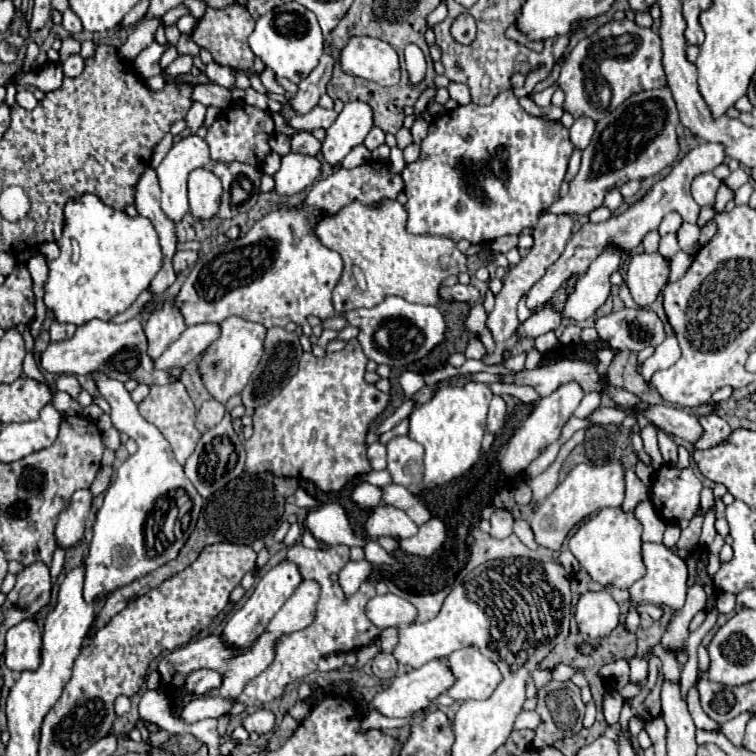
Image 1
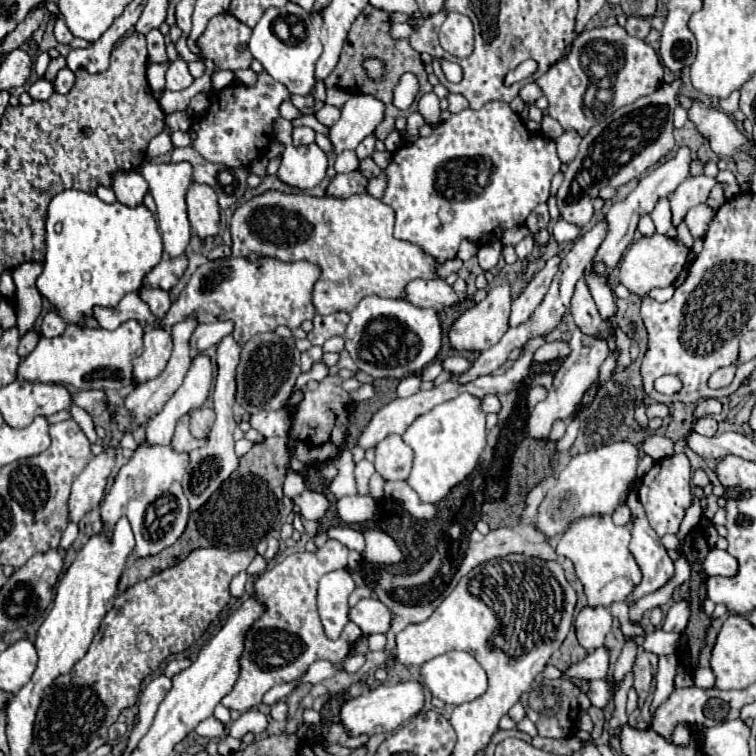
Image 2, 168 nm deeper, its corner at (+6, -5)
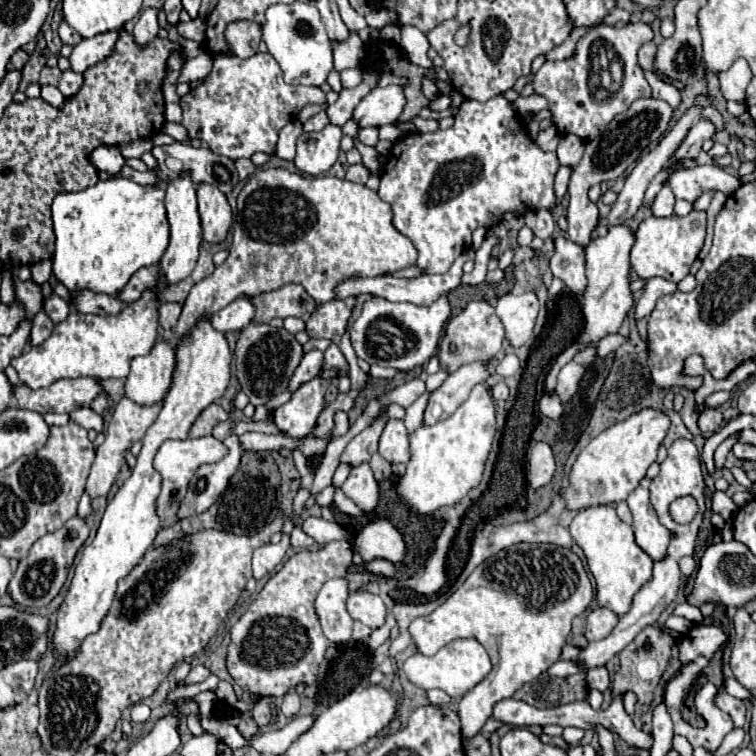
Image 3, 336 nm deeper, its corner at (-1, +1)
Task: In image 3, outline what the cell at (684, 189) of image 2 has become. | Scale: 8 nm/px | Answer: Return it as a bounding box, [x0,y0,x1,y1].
[669,165,741,203]

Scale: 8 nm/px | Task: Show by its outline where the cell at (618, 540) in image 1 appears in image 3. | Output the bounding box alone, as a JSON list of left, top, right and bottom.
[569,505,653,615]

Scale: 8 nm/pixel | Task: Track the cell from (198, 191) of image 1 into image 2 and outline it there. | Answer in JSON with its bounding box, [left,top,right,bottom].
[186,183,220,239]

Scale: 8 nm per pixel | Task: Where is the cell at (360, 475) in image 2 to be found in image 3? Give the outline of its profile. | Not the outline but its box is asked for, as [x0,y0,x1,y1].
[341,463,379,513]

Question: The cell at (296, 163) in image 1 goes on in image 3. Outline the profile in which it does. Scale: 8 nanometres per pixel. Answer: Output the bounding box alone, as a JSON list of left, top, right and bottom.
[295,125,343,175]

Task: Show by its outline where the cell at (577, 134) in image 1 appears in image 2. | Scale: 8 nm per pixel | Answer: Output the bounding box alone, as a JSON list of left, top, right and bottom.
[556,131,582,163]

